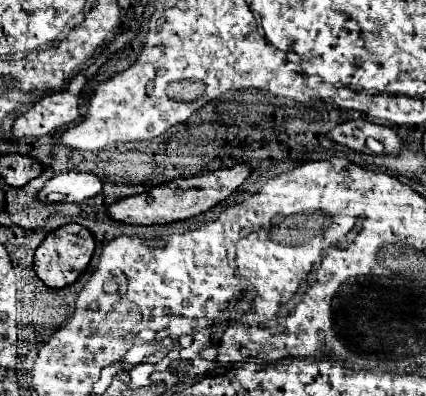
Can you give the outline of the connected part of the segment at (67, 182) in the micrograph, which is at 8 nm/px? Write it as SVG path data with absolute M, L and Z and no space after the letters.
M63 172L53 176L39 192L43 202L83 202L101 194L103 180L89 172Z

